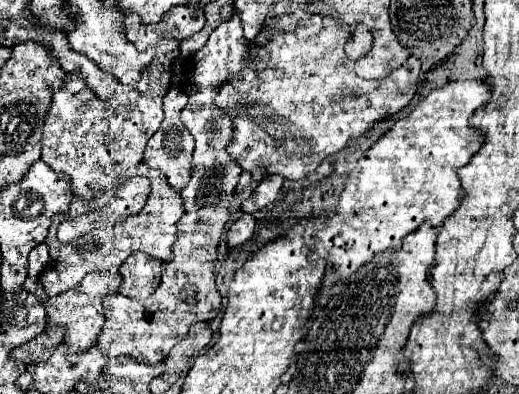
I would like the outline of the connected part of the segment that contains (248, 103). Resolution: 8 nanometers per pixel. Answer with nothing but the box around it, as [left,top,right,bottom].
[215,16,421,182]

